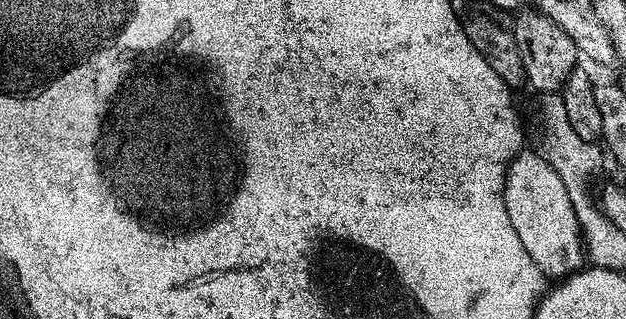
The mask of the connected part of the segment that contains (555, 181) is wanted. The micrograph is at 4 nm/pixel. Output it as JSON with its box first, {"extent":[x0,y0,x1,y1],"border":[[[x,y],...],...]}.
{"extent":[505,151,587,278],"border":[[[522,151],[521,155],[510,163],[509,176],[505,180],[505,205],[507,212],[511,214],[511,226],[515,226],[515,234],[519,234],[519,242],[523,242],[527,254],[531,254],[531,262],[539,266],[546,278],[568,278],[573,273],[582,271],[587,253],[575,206],[571,206],[571,197],[567,195],[567,186],[563,186],[563,178],[555,174],[552,166],[536,151]]]}

